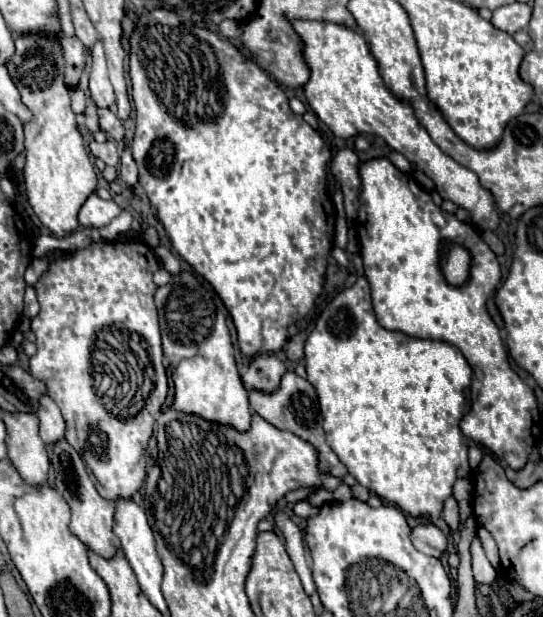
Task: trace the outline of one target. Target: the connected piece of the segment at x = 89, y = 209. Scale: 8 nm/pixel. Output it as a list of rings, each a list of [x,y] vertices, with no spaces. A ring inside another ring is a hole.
[[[92,193],[86,199],[86,203],[82,205],[78,219],[80,219],[82,227],[104,227],[114,217],[118,217],[120,211],[122,209],[112,199],[106,201],[106,199],[100,199],[96,193]]]

